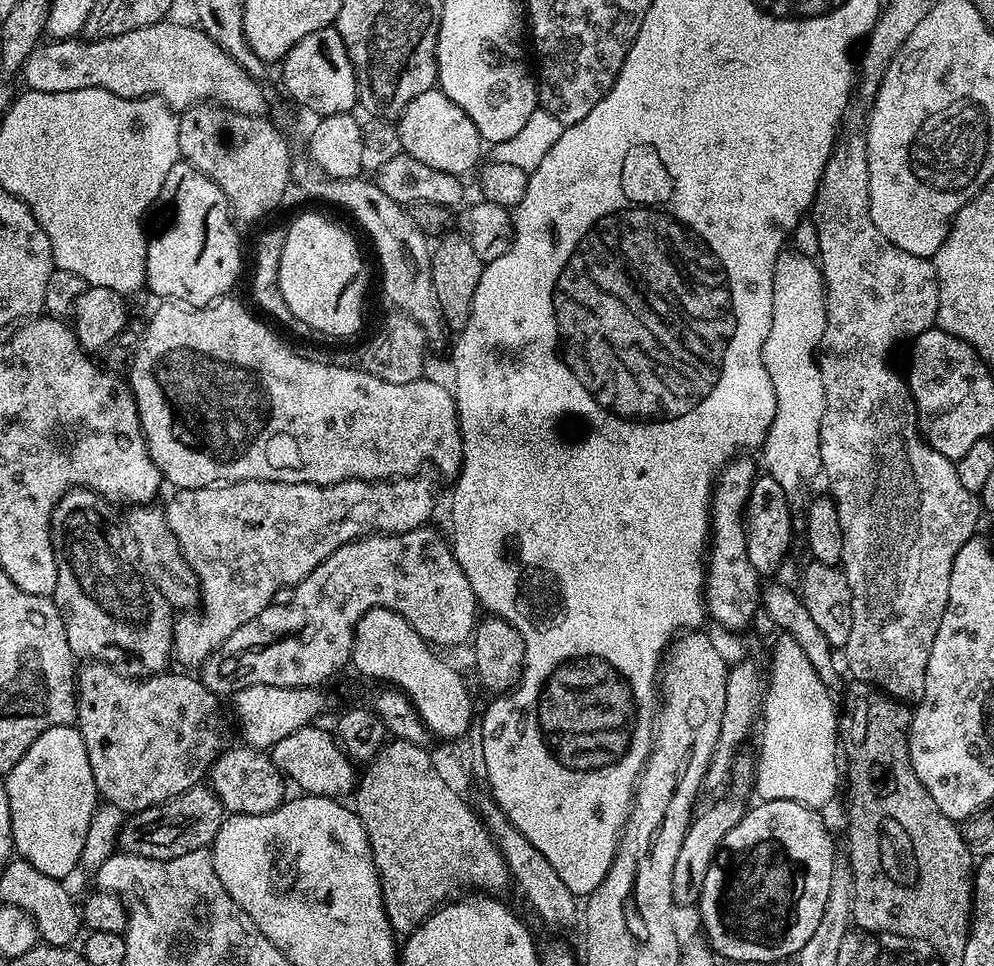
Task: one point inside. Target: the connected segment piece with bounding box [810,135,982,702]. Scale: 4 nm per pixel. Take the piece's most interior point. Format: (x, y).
(904, 515)

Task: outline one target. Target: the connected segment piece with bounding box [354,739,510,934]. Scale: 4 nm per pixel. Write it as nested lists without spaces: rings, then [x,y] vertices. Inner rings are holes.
[[[393,739],[381,747],[373,760],[367,761],[365,768],[368,769],[364,776],[362,772],[354,789],[354,811],[372,847],[372,861],[380,876],[386,918],[393,933],[407,934],[415,930],[451,897],[448,895],[460,884],[484,894],[504,894],[500,892],[506,891],[508,884],[510,888],[508,866],[496,841],[480,816],[473,809],[472,812],[468,809],[467,802],[458,794],[460,792],[442,782],[441,775],[434,770],[427,747]]]

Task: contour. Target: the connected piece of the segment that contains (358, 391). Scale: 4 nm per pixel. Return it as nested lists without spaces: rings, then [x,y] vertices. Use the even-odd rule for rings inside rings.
[[[233,298],[213,300],[211,304],[193,306],[179,302],[160,302],[156,313],[148,320],[148,329],[143,329],[140,343],[132,354],[132,363],[126,379],[138,406],[140,425],[148,443],[148,456],[158,466],[161,477],[173,485],[173,489],[211,488],[221,482],[238,480],[269,480],[287,484],[337,484],[347,480],[399,480],[401,476],[414,476],[423,464],[432,463],[444,476],[460,475],[464,461],[464,439],[460,433],[460,413],[456,411],[456,398],[436,380],[421,378],[414,382],[382,382],[363,368],[339,368],[302,358],[295,347],[283,344],[259,315],[251,316]]]

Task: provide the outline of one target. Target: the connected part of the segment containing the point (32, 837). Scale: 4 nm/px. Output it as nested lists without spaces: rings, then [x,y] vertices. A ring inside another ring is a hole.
[[[67,724],[66,726],[54,726],[50,730],[46,730],[46,734],[42,734],[34,742],[34,746],[30,746],[30,750],[26,750],[26,754],[22,754],[22,758],[18,762],[18,766],[14,766],[14,770],[6,773],[6,779],[2,786],[8,795],[8,805],[10,806],[10,818],[12,819],[12,843],[15,851],[26,862],[30,862],[38,870],[42,870],[42,874],[50,874],[50,878],[55,880],[64,880],[72,871],[81,867],[80,855],[82,848],[86,843],[86,834],[90,830],[91,818],[95,814],[98,807],[98,793],[96,791],[96,783],[94,782],[94,774],[90,774],[90,758],[86,758],[86,746],[82,742],[82,734],[79,727]]]

